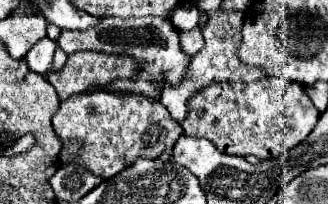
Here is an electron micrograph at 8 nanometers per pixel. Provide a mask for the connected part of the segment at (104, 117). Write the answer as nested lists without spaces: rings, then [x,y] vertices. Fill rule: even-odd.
[[[104,90],[68,98],[60,104],[52,124],[60,140],[82,140],[84,152],[76,164],[86,166],[92,174],[102,178],[112,178],[140,156],[158,158],[184,134],[182,126],[172,120],[158,98],[152,100],[142,94],[114,94]]]

